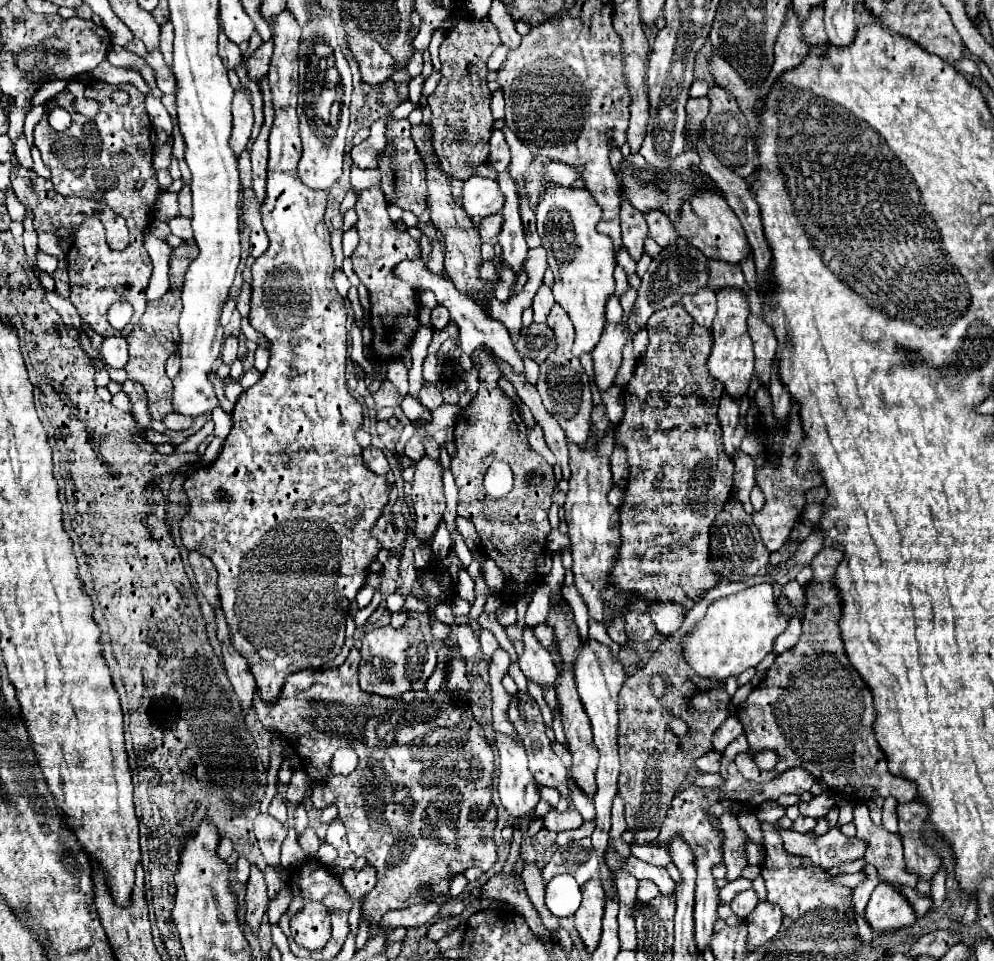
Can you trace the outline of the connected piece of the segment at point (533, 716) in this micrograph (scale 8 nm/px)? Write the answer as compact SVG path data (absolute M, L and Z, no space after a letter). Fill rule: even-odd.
M528 693L514 695L512 701L510 701L510 707L508 707L508 719L514 725L514 729L520 733L520 737L524 739L524 747L528 751L528 761L530 761L530 771L532 771L536 783L558 789L562 795L566 795L570 807L574 807L572 801L570 801L570 797L568 797L568 769L564 767L564 763L560 761L560 757L554 755L552 743L546 737L544 719L542 719L542 711L540 711L538 703Z

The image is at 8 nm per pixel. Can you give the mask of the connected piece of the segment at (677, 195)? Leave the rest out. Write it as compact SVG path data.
M638 153L638 155L628 155L622 159L620 163L620 173L618 173L618 179L622 181L624 185L624 191L630 199L630 203L642 211L642 213L650 213L652 209L658 209L662 213L666 213L666 217L674 223L676 219L680 219L680 213L682 213L682 205L692 199L694 195L698 195L702 189L706 191L714 191L716 195L724 197L724 193L718 189L718 185L714 183L714 179L710 179L710 175L704 175L702 171L694 171L690 169L690 155L688 153L682 153L680 157L676 157L672 161L672 165L668 169L662 169L658 171L656 167L648 165L644 161L644 157Z

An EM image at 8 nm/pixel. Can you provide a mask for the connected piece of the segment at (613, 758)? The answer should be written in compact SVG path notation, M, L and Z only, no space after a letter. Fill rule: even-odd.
M588 641L582 643L580 647L580 655L576 657L574 663L574 675L576 675L576 689L578 695L582 699L582 705L590 717L592 723L592 731L594 731L594 745L598 747L600 753L600 763L598 763L598 771L596 771L596 785L598 791L594 795L594 803L596 803L596 833L592 833L592 845L596 847L598 855L600 855L600 879L602 879L602 887L606 891L606 895L612 895L612 885L614 879L608 875L608 871L604 871L604 847L608 847L608 831L610 831L610 807L612 807L612 799L618 791L618 771L620 771L620 763L618 763L618 745L616 745L616 727L618 727L618 691L622 689L622 683L626 679L626 669L620 663L618 657L612 655L612 649L598 643L598 641Z

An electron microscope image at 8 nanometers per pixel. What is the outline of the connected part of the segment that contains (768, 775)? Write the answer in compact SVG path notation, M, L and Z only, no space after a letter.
M752 751L736 755L736 767L738 767L738 771L744 775L744 779L748 779L748 781L766 783L766 781L772 779L772 771L762 771L762 769L758 769Z

